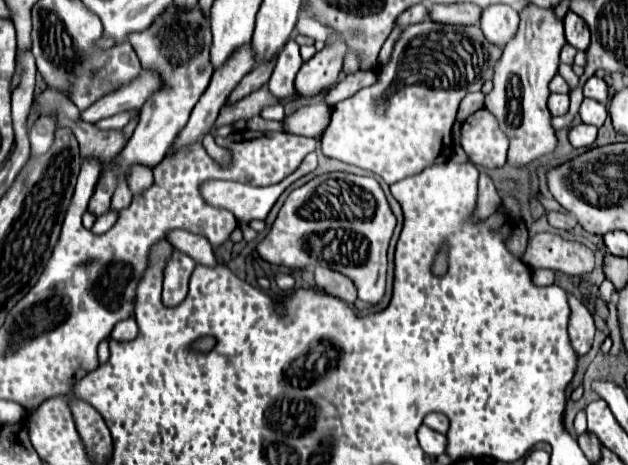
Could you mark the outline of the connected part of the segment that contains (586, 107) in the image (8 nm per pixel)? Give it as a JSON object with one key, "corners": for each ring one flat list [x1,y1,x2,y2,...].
{"corners":[[584,98,584,102,580,104,580,118,584,124,592,124,592,126,602,126,604,120,608,116,608,110,604,104,596,102,596,100,590,100,590,98]]}

